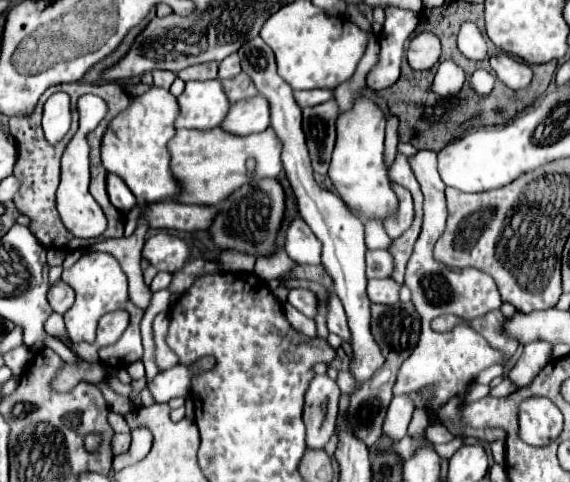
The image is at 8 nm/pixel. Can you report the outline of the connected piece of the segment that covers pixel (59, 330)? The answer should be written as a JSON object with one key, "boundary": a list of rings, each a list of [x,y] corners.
{"boundary":[[[53,313],[53,315],[49,317],[49,321],[47,321],[47,333],[51,333],[51,335],[59,337],[65,345],[71,345],[71,339],[69,339],[69,335],[67,335],[67,331],[65,331],[63,317],[61,317],[61,315]]]}

